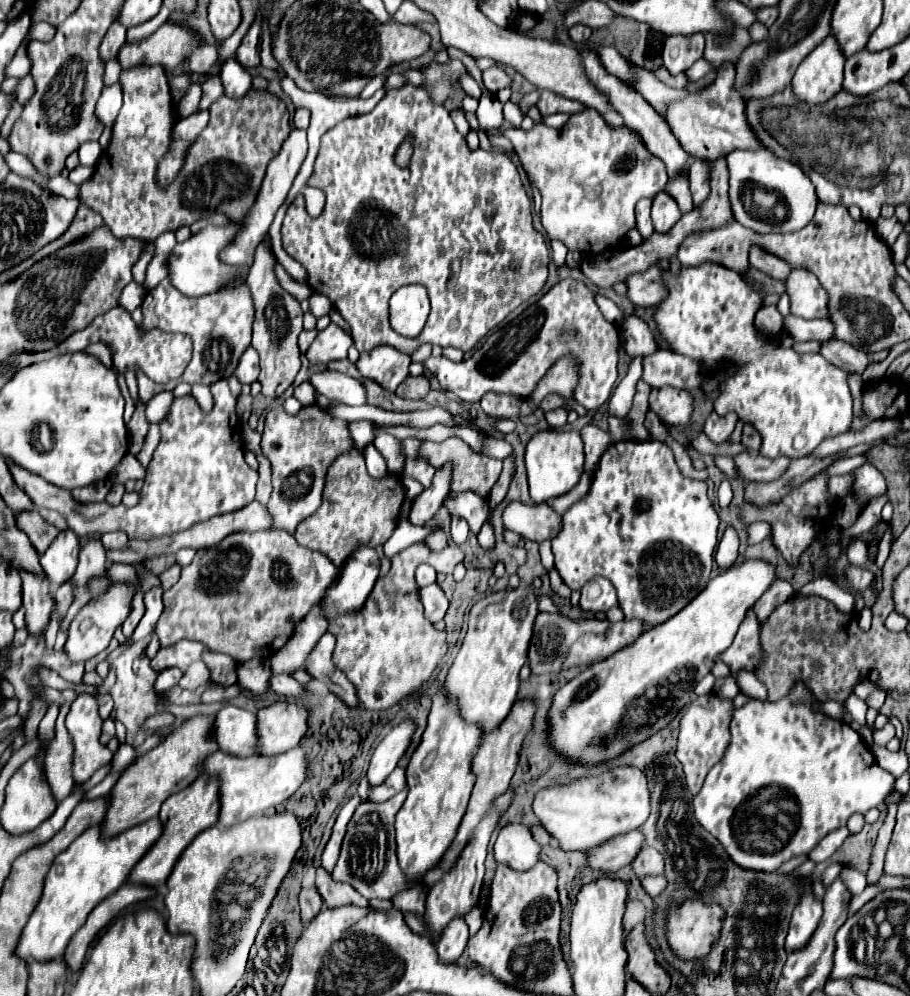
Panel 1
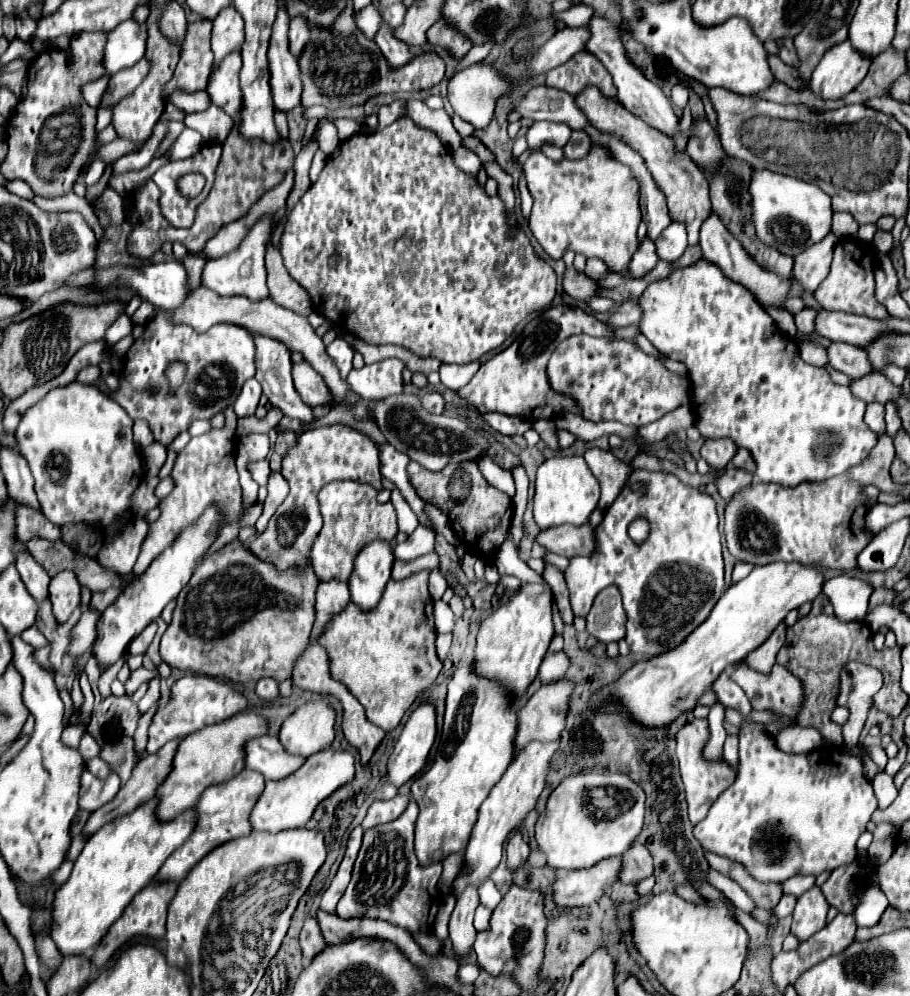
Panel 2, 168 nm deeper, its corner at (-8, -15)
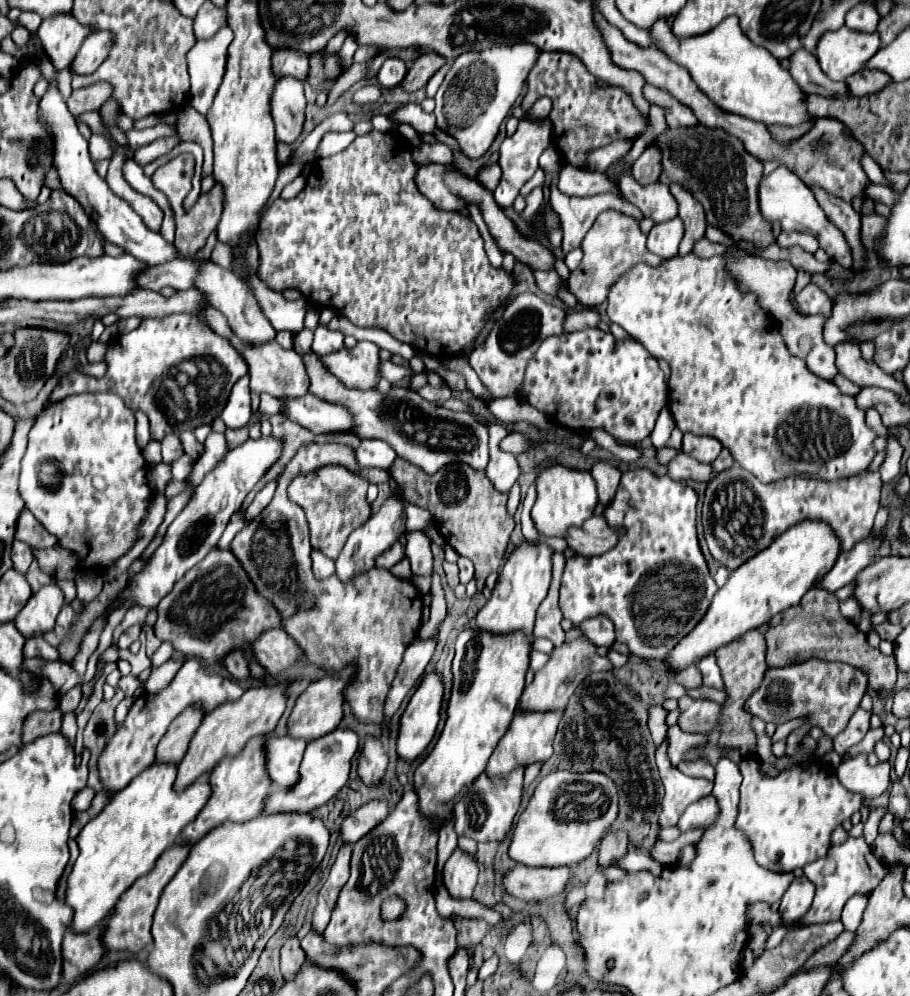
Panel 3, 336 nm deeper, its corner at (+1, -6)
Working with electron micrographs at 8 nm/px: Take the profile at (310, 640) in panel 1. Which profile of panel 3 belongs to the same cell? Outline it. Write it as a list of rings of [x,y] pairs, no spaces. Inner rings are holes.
[[[312,551],[312,561],[314,561],[314,575],[318,579],[328,579],[336,573],[336,567],[334,567],[334,561],[328,559],[326,555],[322,555],[320,551]]]

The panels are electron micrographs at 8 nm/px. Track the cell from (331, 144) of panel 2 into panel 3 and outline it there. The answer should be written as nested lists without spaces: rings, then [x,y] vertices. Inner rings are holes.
[[[326,133],[316,149],[318,157],[330,157],[336,155],[338,151],[342,151],[344,147],[348,147],[352,143],[352,139],[356,137],[356,133]]]

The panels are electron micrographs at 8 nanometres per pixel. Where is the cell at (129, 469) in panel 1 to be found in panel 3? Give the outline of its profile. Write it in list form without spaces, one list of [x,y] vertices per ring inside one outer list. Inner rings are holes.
[[[182,455],[178,461],[172,463],[172,479],[184,481],[186,475],[192,471],[192,465],[194,465],[194,461],[188,455]]]

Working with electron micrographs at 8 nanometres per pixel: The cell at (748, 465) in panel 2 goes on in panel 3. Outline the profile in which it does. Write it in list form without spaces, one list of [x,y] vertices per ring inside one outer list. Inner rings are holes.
[[[724,449],[724,451],[718,455],[718,459],[712,463],[712,467],[714,467],[716,473],[726,471],[726,469],[730,469],[732,465],[734,465],[734,457],[732,457],[732,453],[730,453],[728,449]]]

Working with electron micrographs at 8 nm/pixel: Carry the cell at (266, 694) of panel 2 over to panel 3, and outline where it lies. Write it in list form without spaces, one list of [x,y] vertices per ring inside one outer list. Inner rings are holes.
[[[232,651],[230,655],[226,655],[224,665],[226,665],[226,669],[230,671],[230,675],[232,675],[236,681],[244,683],[244,681],[250,679],[250,667],[248,667],[248,661],[246,661],[246,657],[242,655],[242,651]]]

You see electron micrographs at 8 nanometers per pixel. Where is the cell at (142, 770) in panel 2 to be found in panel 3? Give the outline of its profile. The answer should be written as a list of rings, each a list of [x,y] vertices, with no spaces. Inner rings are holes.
[[[188,707],[186,711],[182,711],[182,715],[178,715],[170,723],[168,731],[160,739],[156,757],[154,757],[154,765],[178,763],[182,759],[182,755],[186,753],[190,737],[198,729],[200,719],[202,719],[202,711],[198,711],[198,707]]]

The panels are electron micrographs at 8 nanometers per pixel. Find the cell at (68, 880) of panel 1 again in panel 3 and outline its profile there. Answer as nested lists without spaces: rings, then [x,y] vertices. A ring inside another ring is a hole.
[[[150,765],[136,775],[112,801],[86,823],[76,837],[80,855],[68,875],[64,901],[74,909],[70,931],[88,933],[102,923],[120,895],[142,875],[146,875],[164,849],[174,845],[180,831],[196,819],[210,797],[208,775],[196,779],[182,793],[172,791],[176,765]]]

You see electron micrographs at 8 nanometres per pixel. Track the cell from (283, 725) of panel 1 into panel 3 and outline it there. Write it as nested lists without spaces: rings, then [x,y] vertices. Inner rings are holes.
[[[328,675],[320,681],[314,681],[306,687],[306,691],[296,699],[294,709],[288,717],[288,733],[302,741],[314,741],[330,731],[334,731],[342,719],[342,679],[338,675]]]

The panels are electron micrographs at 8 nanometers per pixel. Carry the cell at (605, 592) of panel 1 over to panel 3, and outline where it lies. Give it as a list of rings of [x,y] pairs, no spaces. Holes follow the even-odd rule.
[[[596,615],[580,623],[580,631],[588,637],[594,645],[610,647],[614,643],[614,623],[606,615]]]

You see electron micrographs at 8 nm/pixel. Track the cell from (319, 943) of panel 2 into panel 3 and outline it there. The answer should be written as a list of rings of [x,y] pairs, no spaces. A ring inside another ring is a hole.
[[[296,935],[288,937],[288,941],[282,945],[282,957],[280,957],[280,969],[284,979],[292,979],[300,967],[306,961],[306,953],[300,947],[300,939]]]

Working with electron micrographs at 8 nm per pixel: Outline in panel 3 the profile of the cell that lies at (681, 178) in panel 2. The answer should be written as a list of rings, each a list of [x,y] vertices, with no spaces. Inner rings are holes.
[[[670,183],[670,193],[678,201],[678,217],[684,221],[684,237],[680,243],[680,255],[688,255],[696,239],[700,239],[706,231],[704,207],[694,195],[682,187],[682,183]]]

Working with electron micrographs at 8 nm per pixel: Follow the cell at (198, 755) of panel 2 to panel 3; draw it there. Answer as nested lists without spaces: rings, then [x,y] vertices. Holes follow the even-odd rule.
[[[286,683],[276,685],[276,687],[248,689],[242,695],[242,699],[238,699],[234,703],[224,703],[222,707],[216,707],[214,711],[210,711],[210,715],[204,715],[200,727],[196,729],[194,737],[190,739],[184,759],[178,763],[174,791],[184,791],[198,777],[212,771],[212,767],[216,767],[218,761],[222,761],[224,757],[240,755],[240,751],[246,747],[246,743],[252,737],[272,733],[278,719],[282,717],[284,709],[286,709]]]

